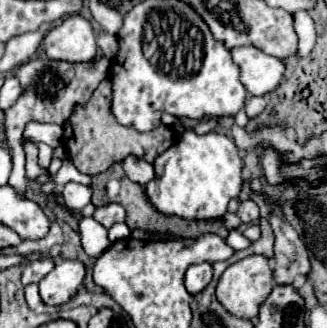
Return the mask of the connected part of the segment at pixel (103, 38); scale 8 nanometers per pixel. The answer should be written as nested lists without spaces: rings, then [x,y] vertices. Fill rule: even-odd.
[[[98,33],[96,35],[96,43],[98,47],[102,49],[102,53],[108,57],[108,59],[114,59],[118,55],[118,39],[114,35],[108,35],[108,33]]]

